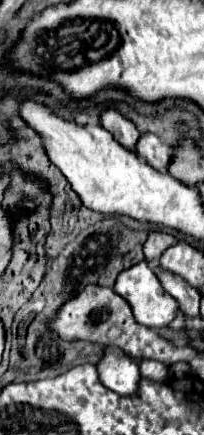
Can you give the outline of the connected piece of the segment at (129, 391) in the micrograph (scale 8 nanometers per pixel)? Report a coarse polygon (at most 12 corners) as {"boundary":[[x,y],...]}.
{"boundary":[[106,348],[96,366],[102,384],[120,396],[138,394],[134,358]]}

